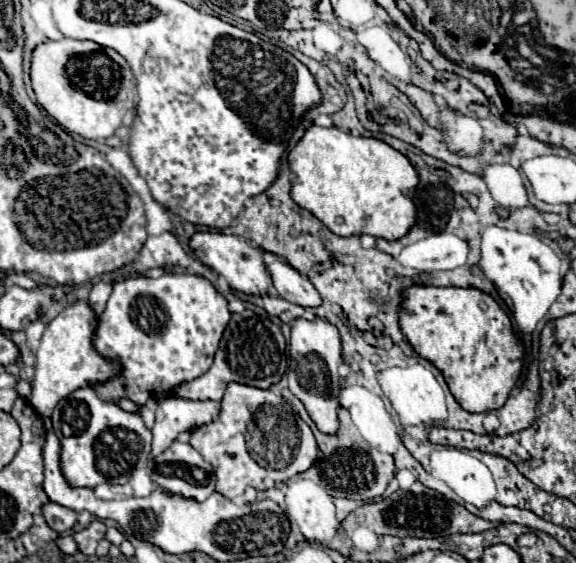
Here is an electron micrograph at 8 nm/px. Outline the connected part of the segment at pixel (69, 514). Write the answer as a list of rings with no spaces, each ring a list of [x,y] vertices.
[[[45,503],[43,505],[43,517],[49,523],[49,527],[61,535],[71,533],[77,525],[77,513],[73,509],[61,507],[57,503]]]

